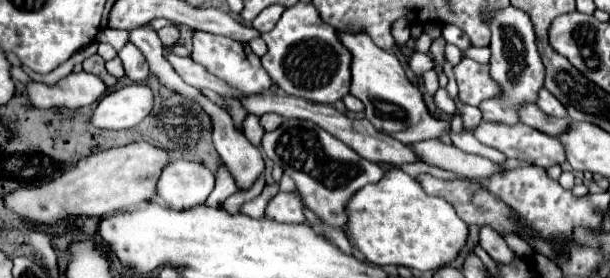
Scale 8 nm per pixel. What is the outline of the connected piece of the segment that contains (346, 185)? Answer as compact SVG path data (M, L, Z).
M285 119L275 131L263 135L261 147L265 155L295 181L301 199L337 229L347 223L347 201L351 195L369 183L379 183L379 179L385 175L377 163L363 159L343 141L335 139L331 133L311 121Z

